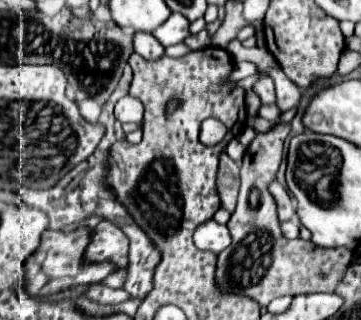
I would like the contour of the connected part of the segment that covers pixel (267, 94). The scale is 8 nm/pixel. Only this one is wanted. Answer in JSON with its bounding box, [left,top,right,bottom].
[254,76,276,104]

